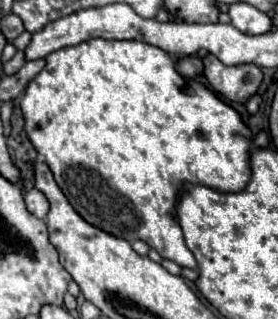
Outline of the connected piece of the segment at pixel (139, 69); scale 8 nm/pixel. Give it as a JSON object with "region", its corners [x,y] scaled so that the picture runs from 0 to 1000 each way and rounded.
{"region":[[[331,119],[317,132],[295,132],[281,144],[245,144],[245,150],[216,150],[187,169],[165,176],[165,213],[101,263],[79,313],[72,313],[72,339],[86,351],[94,370],[94,420],[108,433],[108,445],[122,451],[129,476],[151,483],[158,508],[180,520],[201,577],[216,583],[216,596],[230,602],[230,614],[245,621],[252,646],[331,708],[424,740],[439,752],[482,759],[482,752],[518,752],[540,777],[554,777],[583,809],[604,809],[619,821],[633,821],[655,840],[691,840],[705,846],[705,809],[698,796],[676,784],[676,771],[662,765],[662,740],[655,740],[655,715],[633,690],[633,608],[647,602],[647,589],[662,583],[662,571],[683,577],[719,577],[719,583],[748,583],[770,589],[784,602],[871,602],[871,589],[885,589],[892,564],[899,564],[899,458],[906,458],[906,414],[899,401],[871,382],[863,357],[813,326],[799,307],[784,307],[748,270],[734,270],[712,251],[662,251],[633,213],[619,182],[561,150],[540,144],[525,132],[489,132],[489,125],[374,125],[374,119]]]}

